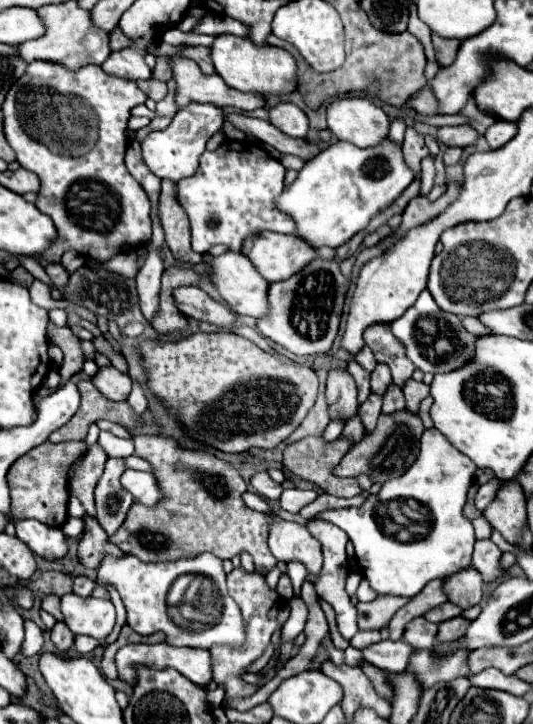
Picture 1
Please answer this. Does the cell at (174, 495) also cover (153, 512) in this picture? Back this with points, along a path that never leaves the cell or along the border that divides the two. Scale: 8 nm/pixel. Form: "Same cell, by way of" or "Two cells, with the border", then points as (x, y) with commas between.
Same cell, by way of (166, 504)

